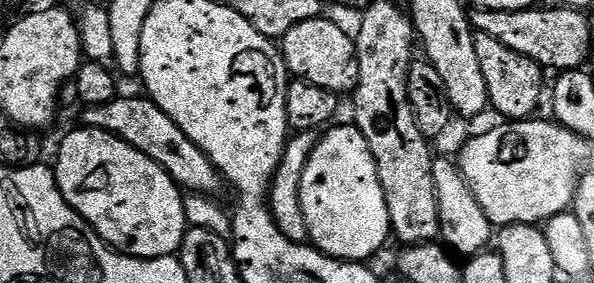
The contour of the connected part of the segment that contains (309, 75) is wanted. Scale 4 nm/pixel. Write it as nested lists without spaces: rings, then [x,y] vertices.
[[[323,16],[313,21],[298,23],[282,38],[284,62],[293,78],[314,83],[314,87],[326,87],[332,93],[351,94],[358,83],[358,55],[356,42],[351,32],[347,33],[340,25],[324,21]]]

